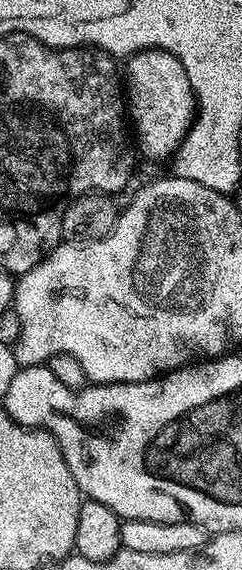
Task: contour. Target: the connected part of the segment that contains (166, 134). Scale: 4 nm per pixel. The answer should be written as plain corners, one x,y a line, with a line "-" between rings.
151,47
126,60
125,99
133,124
133,139
140,156
170,160
197,119
197,100
181,61
173,53

